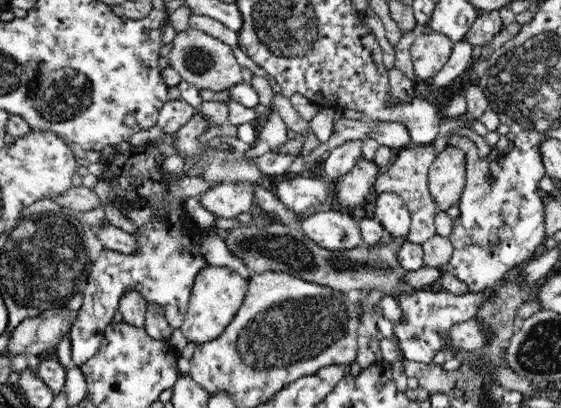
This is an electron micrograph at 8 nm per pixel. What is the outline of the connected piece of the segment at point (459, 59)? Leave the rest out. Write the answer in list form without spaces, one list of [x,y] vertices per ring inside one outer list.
[[[464,38],[453,45],[453,51],[444,67],[433,77],[437,87],[447,87],[456,77],[466,73],[471,64],[473,46]]]

